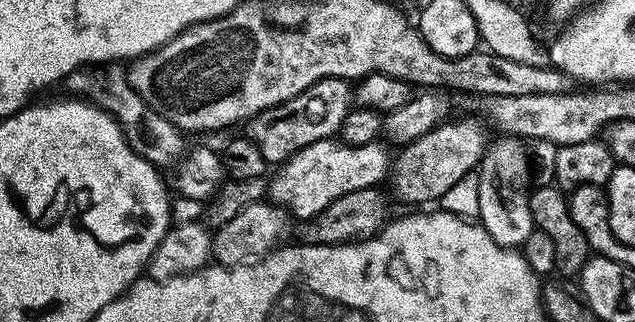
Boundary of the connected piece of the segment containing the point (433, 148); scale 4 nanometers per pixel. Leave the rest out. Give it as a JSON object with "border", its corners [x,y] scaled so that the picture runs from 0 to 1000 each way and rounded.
{"border":[[[724,370],[731,373],[718,373],[713,385],[694,379],[671,416],[665,416],[665,429],[658,429],[649,447],[638,447],[628,463],[630,488],[625,497],[622,488],[614,522],[614,562],[617,559],[617,584],[624,593],[627,618],[638,621],[643,634],[655,634],[649,640],[685,637],[696,615],[696,602],[702,602],[702,590],[709,590],[709,578],[715,578],[715,565],[721,565],[721,553],[728,553],[754,512],[765,463],[762,410],[753,388],[740,376],[745,370]]]}

